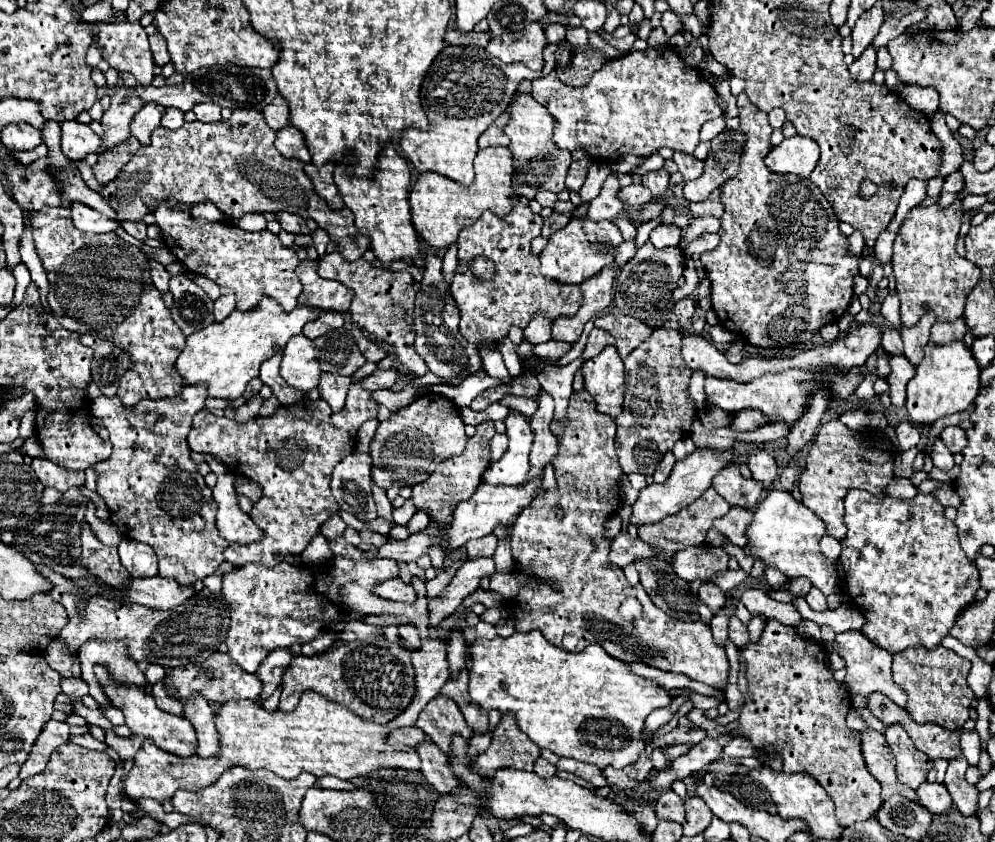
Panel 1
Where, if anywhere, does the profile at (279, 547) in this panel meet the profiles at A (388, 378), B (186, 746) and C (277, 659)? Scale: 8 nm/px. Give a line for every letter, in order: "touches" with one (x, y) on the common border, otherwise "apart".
A: touches (365, 387)
B: apart
C: apart

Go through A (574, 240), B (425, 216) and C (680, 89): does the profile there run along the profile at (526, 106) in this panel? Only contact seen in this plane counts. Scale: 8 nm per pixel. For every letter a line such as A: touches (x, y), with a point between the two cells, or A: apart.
A: apart
B: touches (513, 171)
C: touches (552, 121)

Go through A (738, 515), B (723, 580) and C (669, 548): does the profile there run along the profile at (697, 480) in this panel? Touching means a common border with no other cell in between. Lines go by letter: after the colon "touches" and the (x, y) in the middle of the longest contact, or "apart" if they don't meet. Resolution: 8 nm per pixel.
A: apart
B: apart
C: touches (674, 513)

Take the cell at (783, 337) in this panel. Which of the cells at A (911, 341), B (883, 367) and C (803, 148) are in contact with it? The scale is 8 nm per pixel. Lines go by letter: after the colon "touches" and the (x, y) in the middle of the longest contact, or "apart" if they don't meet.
A: apart
B: apart
C: touches (780, 172)

